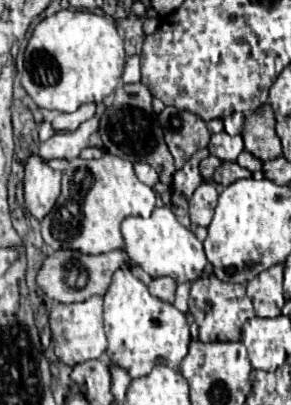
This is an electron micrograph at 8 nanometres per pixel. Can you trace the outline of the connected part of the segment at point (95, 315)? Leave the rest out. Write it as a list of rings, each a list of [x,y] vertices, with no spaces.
[[[90,297],[82,303],[54,303],[50,313],[50,329],[54,341],[56,357],[74,367],[88,359],[98,359],[106,351],[106,335],[104,335],[104,321],[102,321],[102,297]]]

